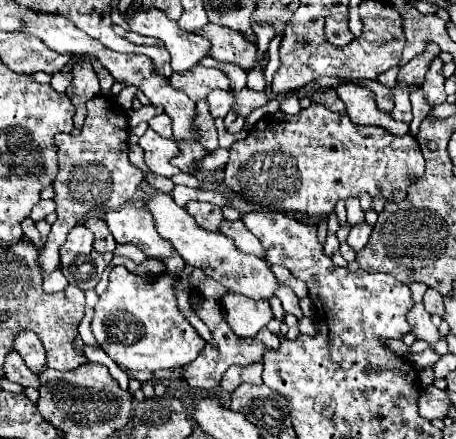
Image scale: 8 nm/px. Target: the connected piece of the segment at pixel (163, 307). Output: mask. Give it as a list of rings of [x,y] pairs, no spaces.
[[[114,266],[110,272],[110,282],[106,292],[100,294],[98,304],[94,306],[92,334],[96,336],[102,350],[118,364],[130,370],[158,370],[158,368],[174,368],[192,362],[200,350],[204,348],[204,340],[192,328],[192,324],[182,316],[176,306],[176,276],[172,272],[164,272],[160,276],[136,276],[128,272],[124,266]]]

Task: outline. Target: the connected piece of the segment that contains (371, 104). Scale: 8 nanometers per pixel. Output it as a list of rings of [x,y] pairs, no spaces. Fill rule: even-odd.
[[[346,82],[338,88],[338,94],[342,102],[346,104],[346,112],[350,120],[358,126],[380,126],[392,132],[394,136],[408,134],[409,125],[404,122],[396,122],[390,114],[378,108],[376,94],[372,90],[360,88],[352,82]]]

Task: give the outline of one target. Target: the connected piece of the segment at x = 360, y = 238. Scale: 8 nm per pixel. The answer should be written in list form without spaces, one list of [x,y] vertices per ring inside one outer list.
[[[364,222],[364,224],[358,224],[358,226],[352,226],[350,236],[348,236],[348,246],[350,246],[354,252],[360,252],[360,250],[368,244],[370,232],[372,232],[372,226],[368,226],[366,222]]]

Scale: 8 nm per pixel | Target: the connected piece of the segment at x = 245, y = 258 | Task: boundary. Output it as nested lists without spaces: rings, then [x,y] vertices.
[[[154,194],[148,198],[148,210],[152,212],[156,220],[156,230],[160,236],[172,240],[176,252],[186,260],[186,264],[192,264],[196,268],[202,268],[206,276],[220,282],[228,292],[248,296],[252,300],[270,300],[278,288],[278,280],[270,270],[270,264],[262,258],[256,258],[252,254],[242,254],[234,246],[232,240],[224,234],[208,232],[206,228],[198,226],[196,220],[186,212],[186,208],[180,208],[170,194]]]

